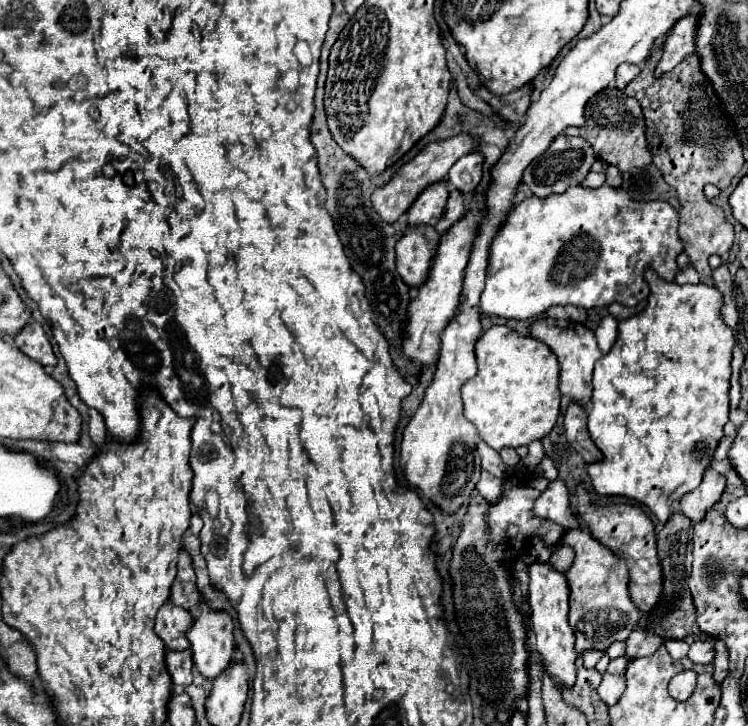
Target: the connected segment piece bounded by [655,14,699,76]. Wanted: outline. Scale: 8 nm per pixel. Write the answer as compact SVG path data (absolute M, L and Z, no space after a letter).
M689 14L683 20L671 28L671 32L665 38L663 56L655 68L655 76L661 76L669 70L673 70L683 58L695 52L695 28L699 24L699 14Z

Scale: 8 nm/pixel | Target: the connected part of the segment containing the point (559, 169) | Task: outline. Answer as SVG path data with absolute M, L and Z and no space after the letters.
M557 136L551 146L537 156L527 170L523 172L523 182L527 182L527 186L531 188L531 192L535 196L549 196L555 192L565 192L571 186L577 186L583 182L583 178L589 174L591 164L595 162L595 152L591 148L591 144L587 144L587 140L583 138L567 138L567 136Z

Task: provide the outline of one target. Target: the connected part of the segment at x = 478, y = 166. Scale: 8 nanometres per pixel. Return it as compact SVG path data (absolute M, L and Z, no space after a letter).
M469 152L467 156L461 156L451 172L449 172L449 182L461 190L461 192L473 192L483 174L483 154L481 152Z

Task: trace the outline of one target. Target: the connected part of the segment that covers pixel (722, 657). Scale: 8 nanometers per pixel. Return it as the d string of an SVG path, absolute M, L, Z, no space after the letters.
M717 640L717 642L713 644L713 650L715 650L715 658L713 658L715 674L713 674L713 678L715 678L717 684L721 684L721 680L727 676L727 662L729 662L729 658L727 658L727 648L725 648L725 644L723 644L721 640Z

